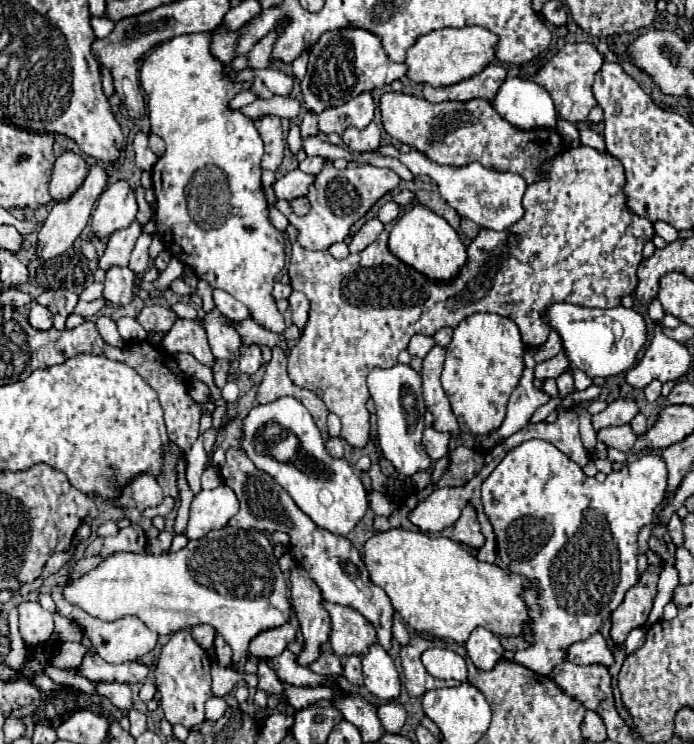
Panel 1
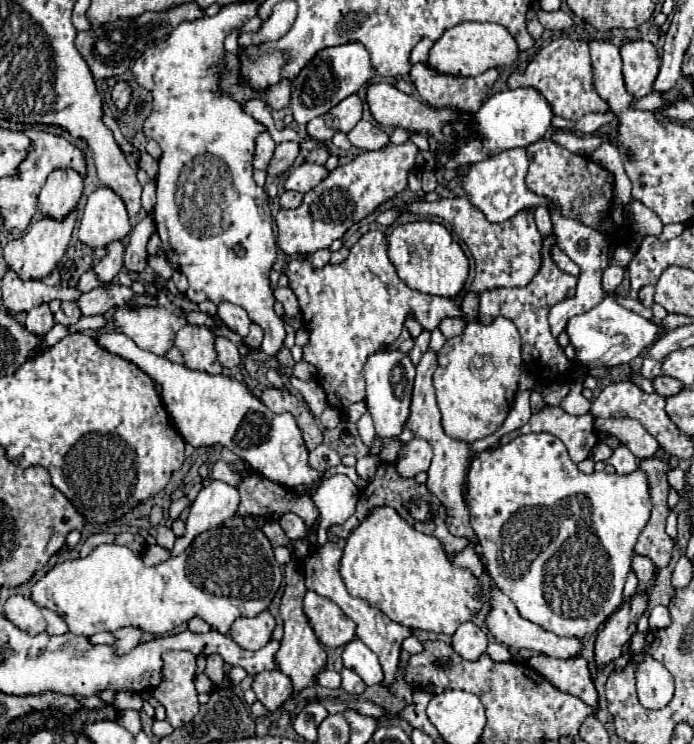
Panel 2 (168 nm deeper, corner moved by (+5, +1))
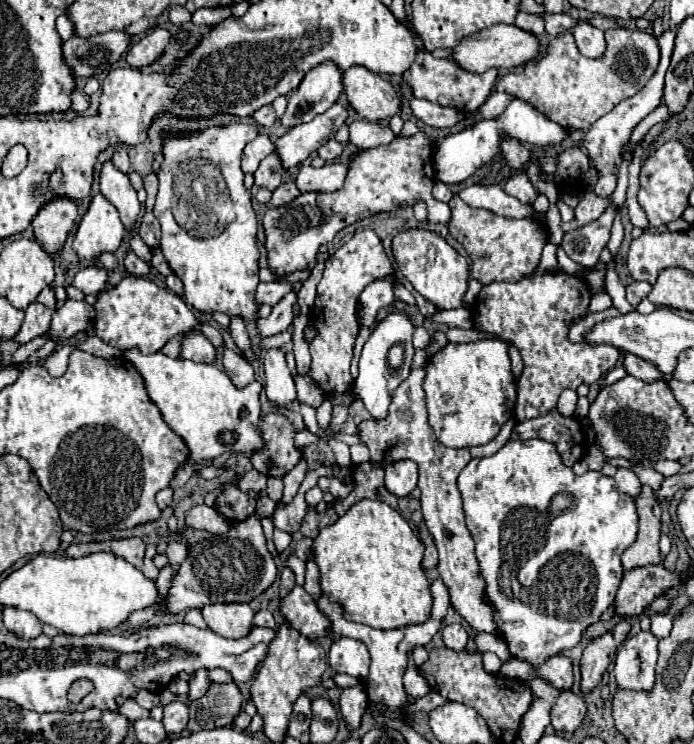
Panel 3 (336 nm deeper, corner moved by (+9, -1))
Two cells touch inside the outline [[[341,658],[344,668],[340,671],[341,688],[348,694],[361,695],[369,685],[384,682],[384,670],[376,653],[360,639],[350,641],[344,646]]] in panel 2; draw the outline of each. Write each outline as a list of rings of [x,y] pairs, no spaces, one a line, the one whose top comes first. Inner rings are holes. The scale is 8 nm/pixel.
[[[356,638],[344,646],[341,658],[344,668],[356,672],[366,686],[383,684],[384,670],[378,656],[360,639]]]
[[[343,668],[339,675],[341,676],[341,688],[348,694],[361,695],[367,687],[362,678],[352,669]]]

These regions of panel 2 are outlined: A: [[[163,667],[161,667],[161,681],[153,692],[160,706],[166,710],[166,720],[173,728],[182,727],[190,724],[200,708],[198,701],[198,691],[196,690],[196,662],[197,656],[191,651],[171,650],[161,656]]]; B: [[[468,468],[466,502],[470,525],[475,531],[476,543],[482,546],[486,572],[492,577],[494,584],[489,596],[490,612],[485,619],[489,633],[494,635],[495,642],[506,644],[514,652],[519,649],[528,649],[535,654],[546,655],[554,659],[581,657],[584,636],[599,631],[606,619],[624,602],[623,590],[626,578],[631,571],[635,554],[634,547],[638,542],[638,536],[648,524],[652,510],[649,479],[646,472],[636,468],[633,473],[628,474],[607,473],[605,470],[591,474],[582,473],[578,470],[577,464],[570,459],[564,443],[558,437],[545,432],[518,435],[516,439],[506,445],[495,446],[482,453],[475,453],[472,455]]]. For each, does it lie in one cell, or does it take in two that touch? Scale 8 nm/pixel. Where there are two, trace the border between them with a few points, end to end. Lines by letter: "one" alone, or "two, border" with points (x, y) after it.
A: one
B: two, border (493, 585), (509, 598), (517, 611), (526, 619), (558, 635), (582, 638)

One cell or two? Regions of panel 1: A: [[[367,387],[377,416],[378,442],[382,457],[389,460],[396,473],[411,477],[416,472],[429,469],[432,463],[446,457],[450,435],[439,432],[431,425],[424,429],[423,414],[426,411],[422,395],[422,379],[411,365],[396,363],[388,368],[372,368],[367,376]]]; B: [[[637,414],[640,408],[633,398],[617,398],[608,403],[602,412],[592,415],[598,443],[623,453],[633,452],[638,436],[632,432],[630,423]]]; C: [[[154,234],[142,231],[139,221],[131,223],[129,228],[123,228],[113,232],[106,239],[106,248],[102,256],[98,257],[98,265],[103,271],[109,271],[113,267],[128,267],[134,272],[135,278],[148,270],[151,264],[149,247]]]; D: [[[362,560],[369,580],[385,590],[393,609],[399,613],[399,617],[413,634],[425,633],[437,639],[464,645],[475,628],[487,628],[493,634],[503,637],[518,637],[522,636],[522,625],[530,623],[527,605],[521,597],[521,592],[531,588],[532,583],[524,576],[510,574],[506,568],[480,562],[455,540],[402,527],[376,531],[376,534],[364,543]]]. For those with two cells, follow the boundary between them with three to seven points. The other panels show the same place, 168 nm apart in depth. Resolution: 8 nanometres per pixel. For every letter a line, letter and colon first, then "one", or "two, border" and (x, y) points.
A: two, border (424, 429), (421, 432), (421, 442), (424, 452), (432, 462)
B: two, border (629, 424), (610, 425), (601, 427), (596, 431)
C: two, border (141, 230), (131, 250), (128, 266)
D: one

